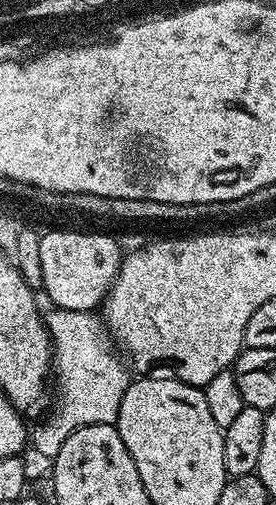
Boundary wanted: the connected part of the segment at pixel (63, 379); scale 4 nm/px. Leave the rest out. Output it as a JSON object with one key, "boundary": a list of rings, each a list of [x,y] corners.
{"boundary":[[[57,306],[50,310],[43,315],[43,324],[51,334],[53,406],[46,416],[47,423],[29,435],[30,446],[35,446],[36,453],[46,461],[54,460],[69,433],[85,425],[114,424],[129,382],[128,364],[113,350],[105,334],[105,324],[95,311],[74,311]]]}

